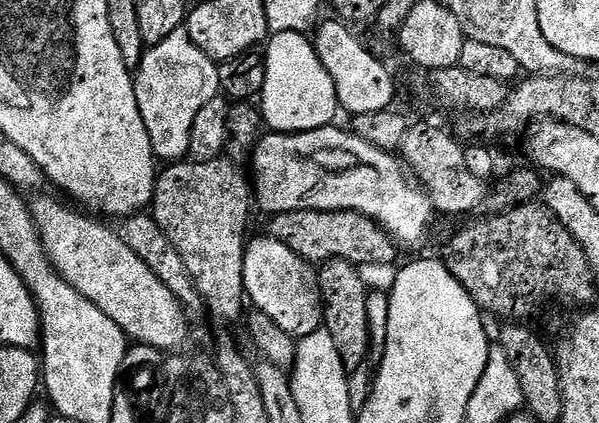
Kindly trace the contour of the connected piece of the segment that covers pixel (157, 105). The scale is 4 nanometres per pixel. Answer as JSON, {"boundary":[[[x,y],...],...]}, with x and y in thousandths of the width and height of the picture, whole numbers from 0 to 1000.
{"boundary":[[[307,66],[287,76],[287,85],[239,128],[237,149],[222,177],[224,215],[259,376],[270,381],[272,374],[272,385],[289,388],[316,366],[321,288],[334,255],[367,222],[364,158],[366,149],[327,113]]]}

